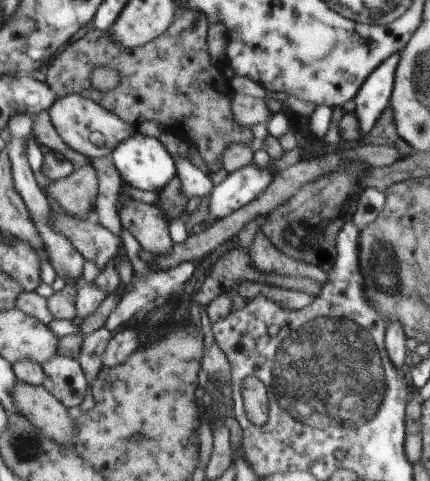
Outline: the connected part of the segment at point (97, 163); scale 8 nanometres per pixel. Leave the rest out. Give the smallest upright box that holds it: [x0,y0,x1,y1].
[89,157,122,238]

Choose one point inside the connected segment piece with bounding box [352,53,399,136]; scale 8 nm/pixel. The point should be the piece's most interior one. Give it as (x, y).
(374, 95)

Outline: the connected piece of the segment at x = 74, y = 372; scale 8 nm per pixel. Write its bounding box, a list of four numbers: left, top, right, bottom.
[41,355,88,409]

